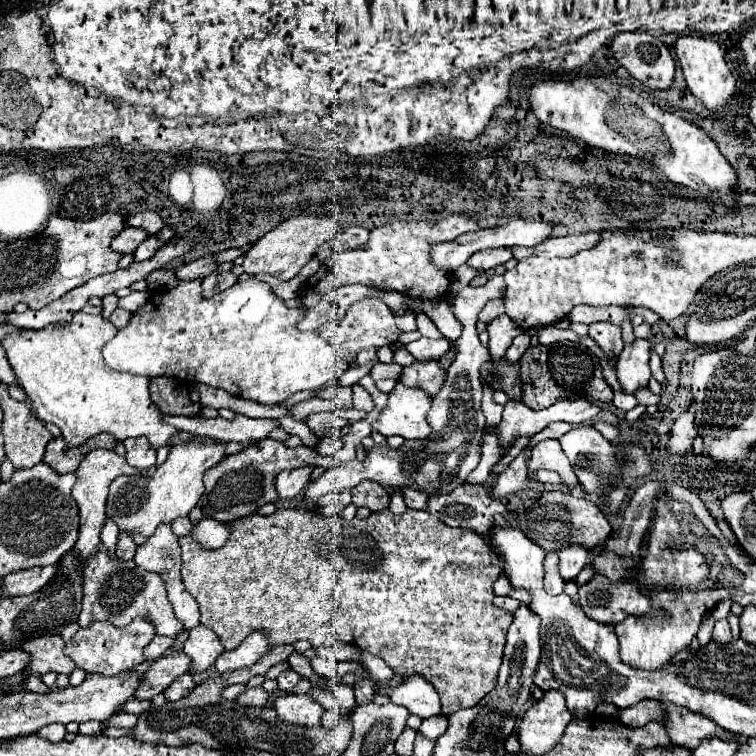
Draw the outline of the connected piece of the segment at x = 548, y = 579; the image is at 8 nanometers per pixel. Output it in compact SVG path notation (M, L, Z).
M546 553L546 559L544 559L544 587L552 595L560 595L564 591L564 579L558 573L558 553Z

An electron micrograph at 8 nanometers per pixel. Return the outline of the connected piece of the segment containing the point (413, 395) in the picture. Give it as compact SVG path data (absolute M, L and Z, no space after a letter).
M396 383L388 397L386 409L372 423L372 427L384 437L400 435L404 439L426 439L426 433L432 433L432 427L426 423L430 403L432 397L424 391Z

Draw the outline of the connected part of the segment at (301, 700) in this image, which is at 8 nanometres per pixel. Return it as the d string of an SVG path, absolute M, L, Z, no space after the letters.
M280 695L274 703L278 717L288 723L316 727L322 721L322 707L310 695Z

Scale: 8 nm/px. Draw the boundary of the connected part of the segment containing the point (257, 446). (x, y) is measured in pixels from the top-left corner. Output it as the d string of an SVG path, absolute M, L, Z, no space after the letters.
M266 437L262 443L252 443L246 449L228 455L222 459L218 467L212 467L206 473L206 495L202 495L200 505L206 517L212 517L216 521L232 521L240 519L248 513L256 513L264 503L274 503L278 501L278 491L276 491L276 475L284 469L296 469L302 465L316 465L316 467L334 467L338 463L334 457L324 457L318 455L310 447L296 447L290 449L282 441L274 441Z

